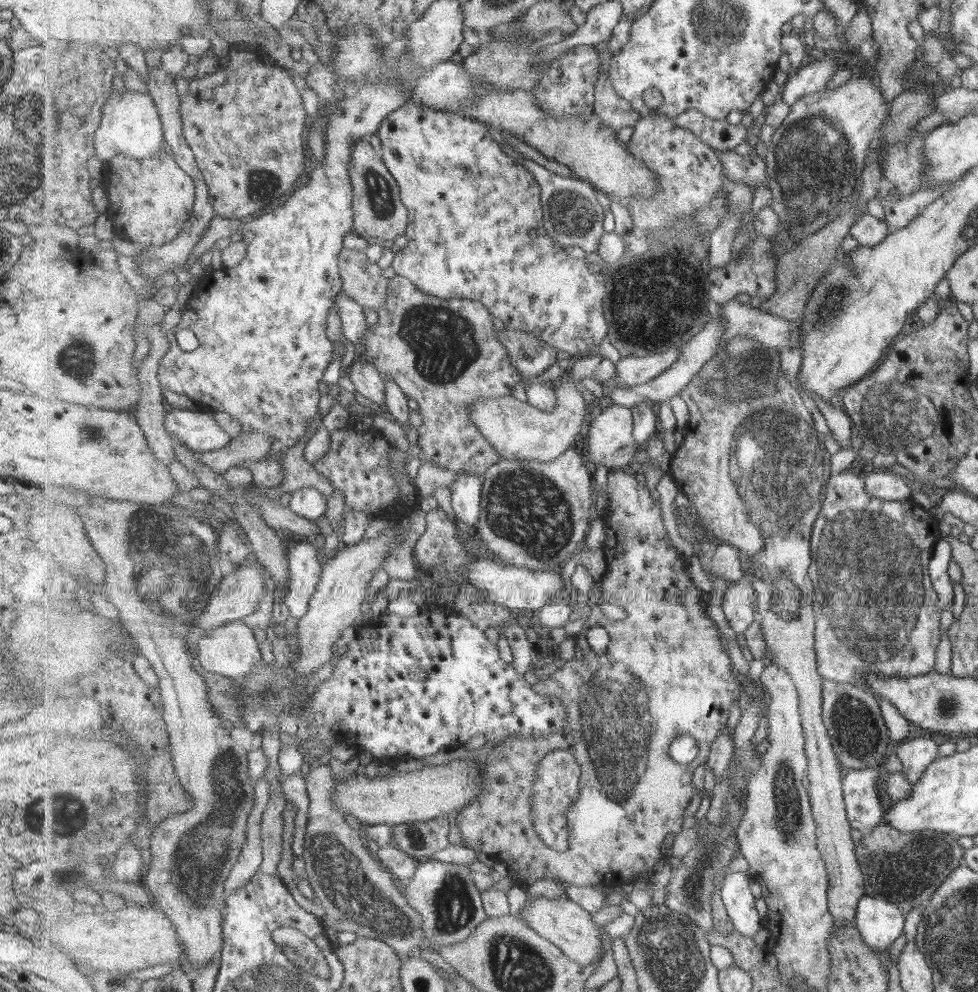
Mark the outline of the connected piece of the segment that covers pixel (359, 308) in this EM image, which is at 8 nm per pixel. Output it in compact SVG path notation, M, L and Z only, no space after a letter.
M343 291L337 295L334 304L342 321L342 334L353 344L366 345L369 326L365 322L364 306Z

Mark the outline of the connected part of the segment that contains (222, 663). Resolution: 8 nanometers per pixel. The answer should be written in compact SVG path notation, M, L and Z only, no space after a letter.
M241 619L206 631L200 638L203 640L196 639L195 641L201 664L208 671L219 673L223 677L241 680L251 673L251 670L261 659L261 650L255 640L255 634Z

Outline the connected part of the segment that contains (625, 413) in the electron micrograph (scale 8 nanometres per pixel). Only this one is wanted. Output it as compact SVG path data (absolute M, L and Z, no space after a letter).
M610 405L594 418L590 424L588 434L588 460L593 461L595 466L602 465L608 471L626 469L633 463L635 453L641 444L634 436L633 410L621 405Z

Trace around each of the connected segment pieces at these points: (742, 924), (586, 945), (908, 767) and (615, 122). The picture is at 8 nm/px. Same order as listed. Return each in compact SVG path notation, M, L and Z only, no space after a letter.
M729 872L723 883L720 896L734 928L741 934L752 937L761 928L761 916L751 892L753 877L745 872Z
M539 897L539 899L524 905L521 916L531 927L543 933L547 940L554 942L569 958L583 967L595 960L599 962L602 958L604 948L599 939L599 934L602 931L606 933L606 931L593 922L591 912L584 910L573 900L569 899L561 904L553 899Z
M919 736L898 745L896 755L903 766L900 772L913 785L919 780L923 770L938 757L938 744Z
M599 68L599 80L595 86L595 113L605 122L607 128L619 132L627 126L635 126L643 117L634 106L615 90L614 82Z

